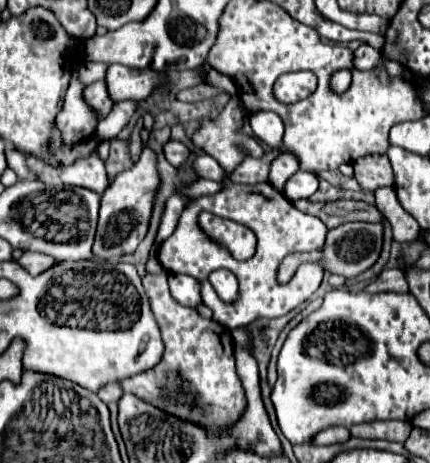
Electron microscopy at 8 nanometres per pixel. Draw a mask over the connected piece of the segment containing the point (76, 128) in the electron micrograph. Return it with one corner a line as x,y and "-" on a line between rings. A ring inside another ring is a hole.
75,71
71,85
67,89
67,95
63,99
63,107
55,119
55,125
61,131
61,141
65,145
77,143
95,133
97,115
91,111
91,107
87,107
87,103
81,97
81,91
83,91
83,85
79,83
77,71

